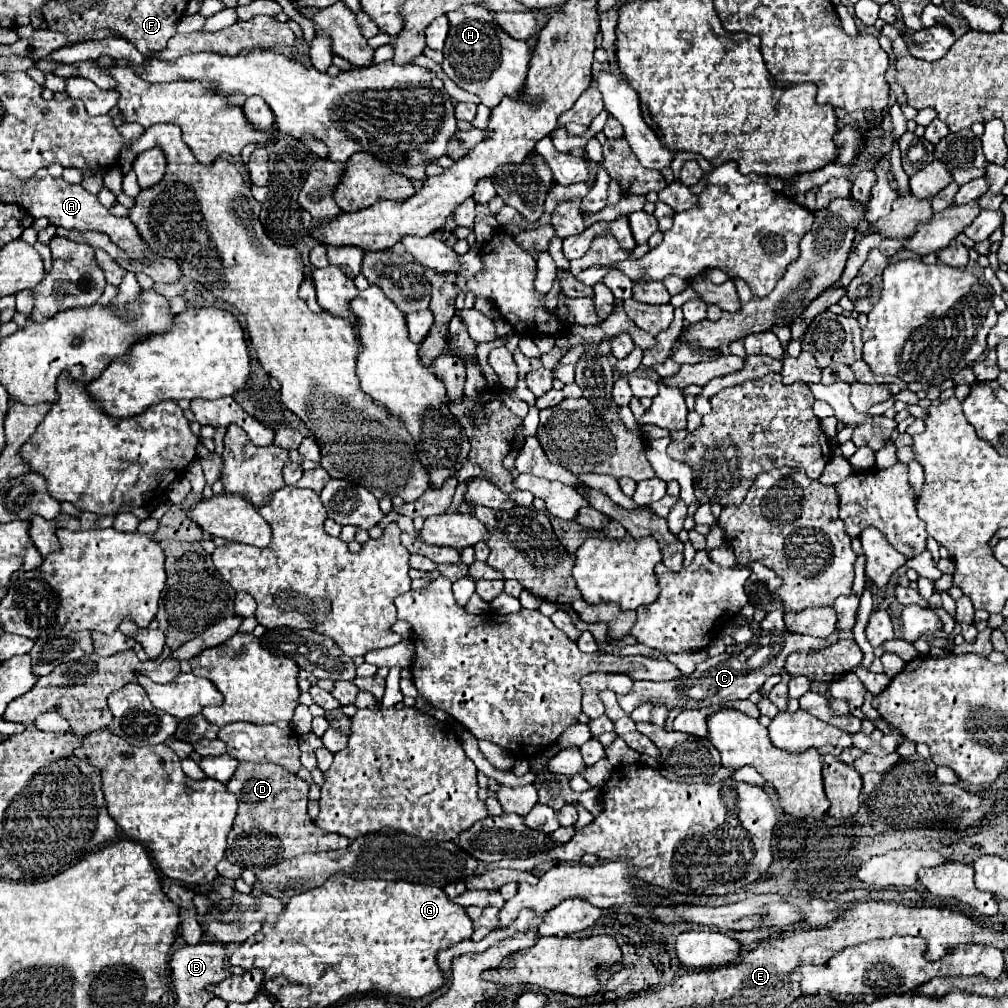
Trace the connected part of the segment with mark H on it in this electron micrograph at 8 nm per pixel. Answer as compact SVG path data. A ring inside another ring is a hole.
M468 5L448 13L450 33L444 43L444 73L468 93L480 97L486 107L496 107L502 97L520 95L520 85L524 85L524 77L528 73L530 47L526 41L512 39L506 31L496 27L492 15L484 7Z

